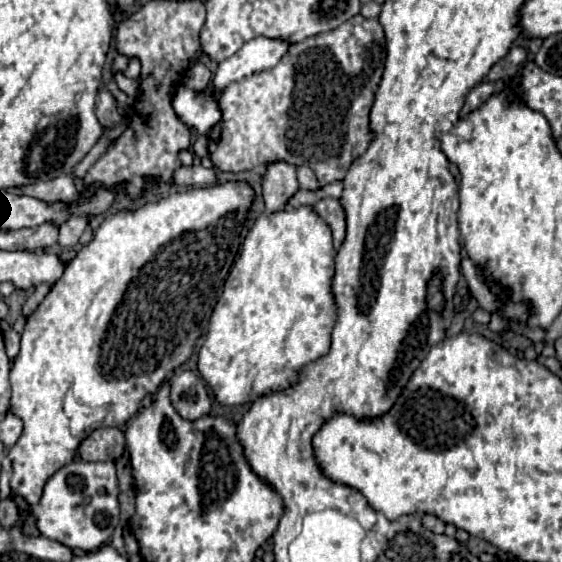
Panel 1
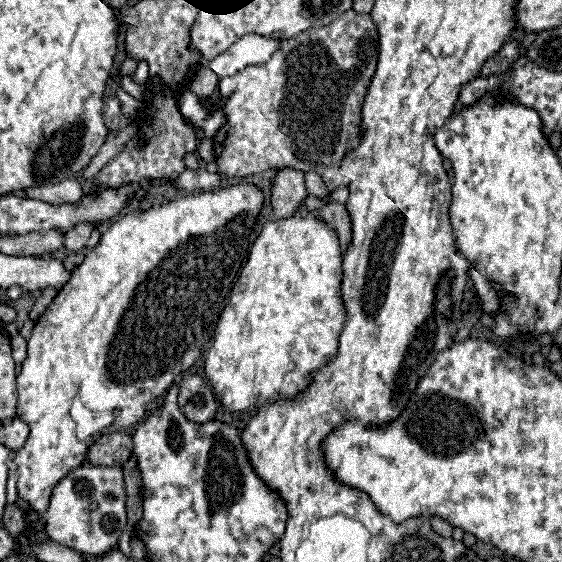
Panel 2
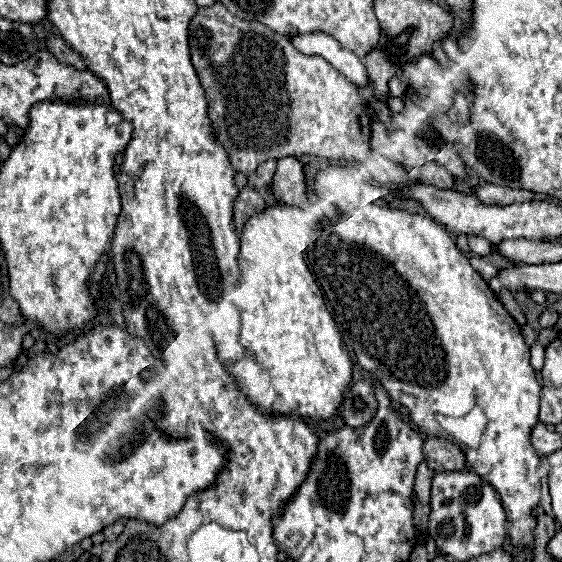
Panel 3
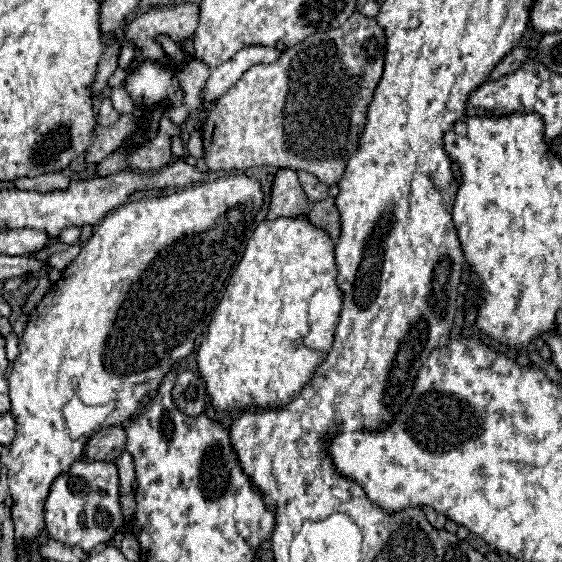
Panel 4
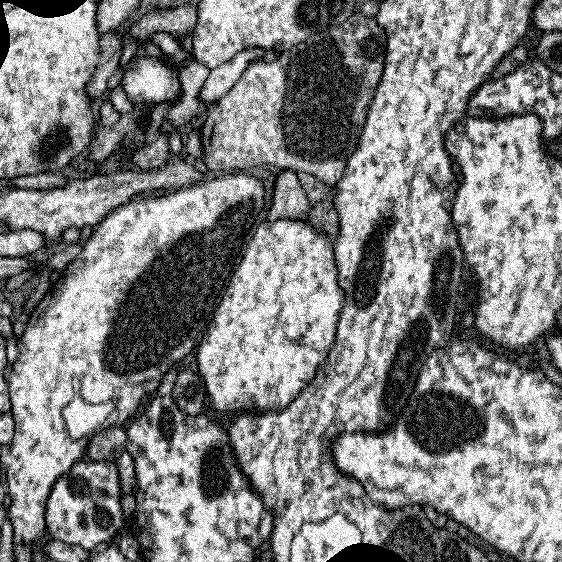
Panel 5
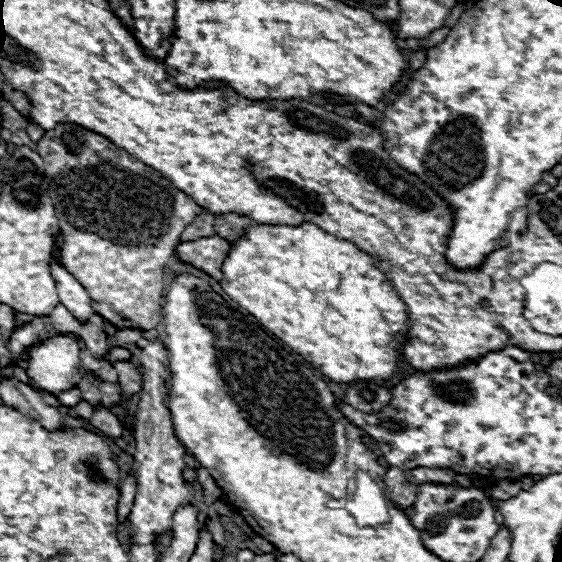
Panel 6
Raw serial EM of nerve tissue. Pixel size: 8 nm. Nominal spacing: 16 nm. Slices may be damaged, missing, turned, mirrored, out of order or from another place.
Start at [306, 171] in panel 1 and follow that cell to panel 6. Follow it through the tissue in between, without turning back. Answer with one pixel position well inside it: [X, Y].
[204, 225]

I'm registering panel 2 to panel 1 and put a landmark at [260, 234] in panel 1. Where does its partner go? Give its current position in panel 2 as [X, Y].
[267, 239]

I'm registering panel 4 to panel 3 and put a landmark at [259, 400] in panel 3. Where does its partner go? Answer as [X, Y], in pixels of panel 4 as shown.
[289, 389]

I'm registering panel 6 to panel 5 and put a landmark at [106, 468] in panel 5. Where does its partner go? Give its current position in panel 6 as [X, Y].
[423, 494]

